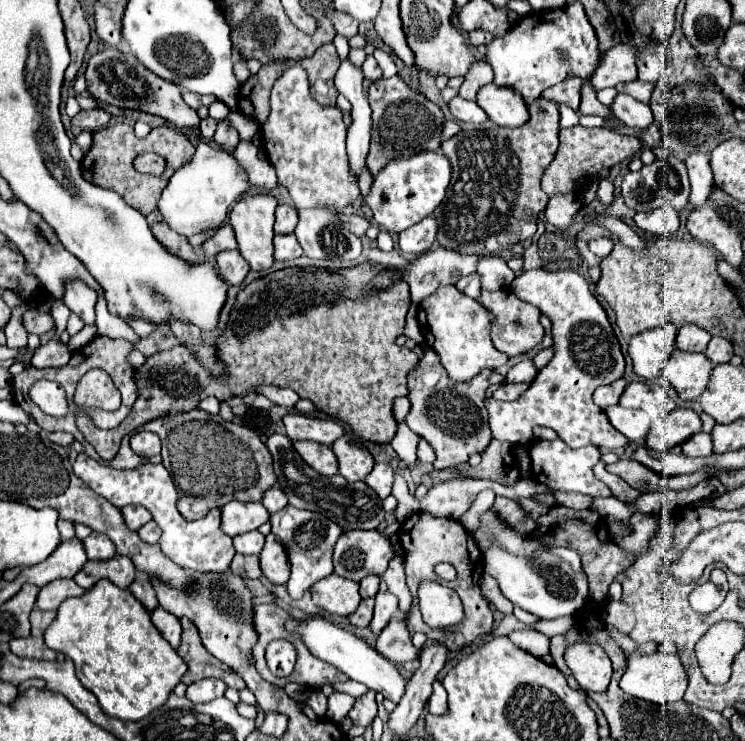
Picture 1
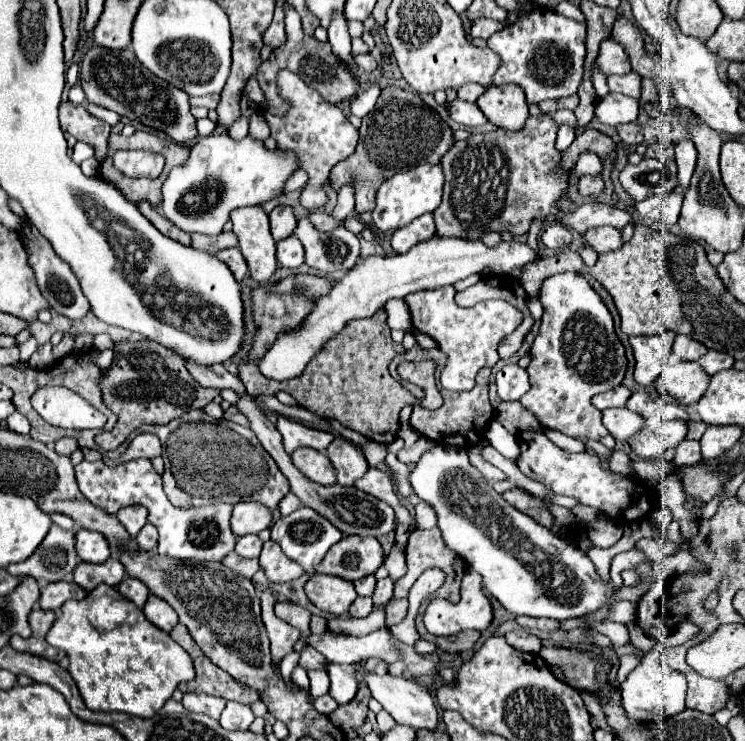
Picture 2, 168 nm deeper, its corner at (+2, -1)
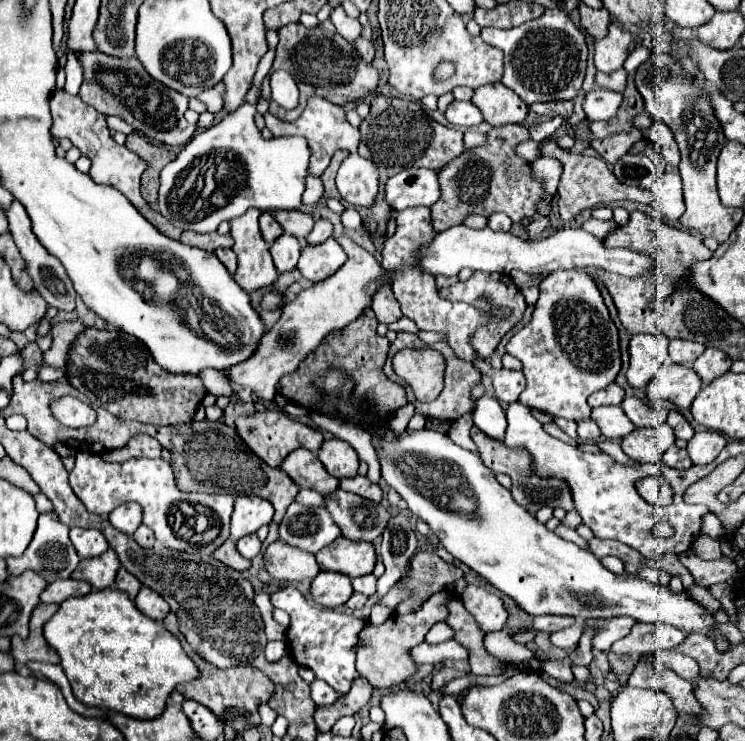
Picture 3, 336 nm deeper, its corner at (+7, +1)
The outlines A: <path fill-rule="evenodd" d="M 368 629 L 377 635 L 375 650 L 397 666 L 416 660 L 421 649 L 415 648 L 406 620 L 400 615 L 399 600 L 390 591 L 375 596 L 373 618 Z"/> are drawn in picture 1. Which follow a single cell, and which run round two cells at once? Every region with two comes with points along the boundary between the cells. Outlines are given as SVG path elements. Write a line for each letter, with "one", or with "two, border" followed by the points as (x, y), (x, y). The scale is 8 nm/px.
A: two, border (399, 614), (395, 614), (389, 620), (379, 632), (379, 635)

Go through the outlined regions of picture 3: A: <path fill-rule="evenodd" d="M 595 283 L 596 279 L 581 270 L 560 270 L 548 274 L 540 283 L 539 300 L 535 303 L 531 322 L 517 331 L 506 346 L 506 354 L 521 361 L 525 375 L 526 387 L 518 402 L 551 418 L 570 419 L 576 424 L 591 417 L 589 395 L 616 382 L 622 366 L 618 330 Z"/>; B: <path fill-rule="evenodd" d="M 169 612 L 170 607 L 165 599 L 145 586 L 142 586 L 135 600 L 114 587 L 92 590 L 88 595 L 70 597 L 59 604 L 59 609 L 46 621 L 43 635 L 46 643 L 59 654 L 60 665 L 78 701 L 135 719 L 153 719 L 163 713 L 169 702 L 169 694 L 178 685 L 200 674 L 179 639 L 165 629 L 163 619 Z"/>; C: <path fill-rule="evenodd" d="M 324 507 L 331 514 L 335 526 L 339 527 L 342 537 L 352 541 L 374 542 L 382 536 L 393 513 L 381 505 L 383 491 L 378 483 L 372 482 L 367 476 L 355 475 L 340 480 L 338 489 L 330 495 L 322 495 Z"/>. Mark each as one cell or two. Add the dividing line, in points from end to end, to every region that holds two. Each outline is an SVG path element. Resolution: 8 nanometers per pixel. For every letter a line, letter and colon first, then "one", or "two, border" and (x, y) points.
A: one
B: two, border (134, 600), (133, 603), (142, 612), (162, 622)
C: two, border (338, 488), (359, 495), (379, 503)

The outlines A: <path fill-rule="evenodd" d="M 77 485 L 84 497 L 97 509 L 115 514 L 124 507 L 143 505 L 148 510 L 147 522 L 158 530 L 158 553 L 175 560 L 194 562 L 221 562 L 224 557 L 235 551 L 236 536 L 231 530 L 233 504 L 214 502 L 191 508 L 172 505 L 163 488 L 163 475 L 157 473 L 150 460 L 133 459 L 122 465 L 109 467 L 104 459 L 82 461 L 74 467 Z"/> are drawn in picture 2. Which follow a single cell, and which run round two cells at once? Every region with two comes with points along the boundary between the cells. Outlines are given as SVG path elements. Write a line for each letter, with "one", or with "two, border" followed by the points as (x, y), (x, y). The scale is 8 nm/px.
A: one

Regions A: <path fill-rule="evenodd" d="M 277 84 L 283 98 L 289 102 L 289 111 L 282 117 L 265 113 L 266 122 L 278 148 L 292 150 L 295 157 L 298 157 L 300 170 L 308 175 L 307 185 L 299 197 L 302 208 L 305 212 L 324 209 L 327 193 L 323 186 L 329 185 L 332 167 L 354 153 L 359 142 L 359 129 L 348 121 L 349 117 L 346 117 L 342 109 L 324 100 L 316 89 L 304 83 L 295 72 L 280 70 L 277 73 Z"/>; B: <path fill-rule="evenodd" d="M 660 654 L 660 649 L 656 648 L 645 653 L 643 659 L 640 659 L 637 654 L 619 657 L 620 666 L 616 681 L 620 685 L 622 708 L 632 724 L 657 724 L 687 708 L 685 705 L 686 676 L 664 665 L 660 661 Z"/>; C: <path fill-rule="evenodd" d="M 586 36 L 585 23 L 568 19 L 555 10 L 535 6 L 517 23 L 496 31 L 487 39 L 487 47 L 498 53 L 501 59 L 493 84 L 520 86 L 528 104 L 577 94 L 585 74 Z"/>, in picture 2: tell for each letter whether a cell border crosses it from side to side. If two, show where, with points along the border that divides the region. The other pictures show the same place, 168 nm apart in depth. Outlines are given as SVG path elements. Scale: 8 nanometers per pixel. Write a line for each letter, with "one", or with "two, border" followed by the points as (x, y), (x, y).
A: one
B: two, border (641, 659), (630, 672), (619, 684)
C: one

